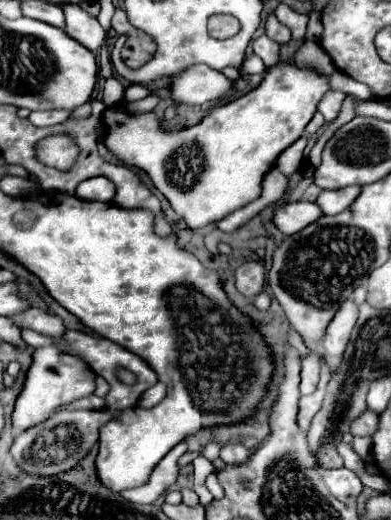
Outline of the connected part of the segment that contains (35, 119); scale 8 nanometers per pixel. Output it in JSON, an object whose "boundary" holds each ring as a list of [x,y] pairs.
{"boundary":[[[47,109],[47,111],[33,111],[29,115],[29,121],[37,127],[49,127],[49,125],[55,125],[55,123],[63,123],[67,121],[71,115],[71,111],[65,111],[65,109]]]}

